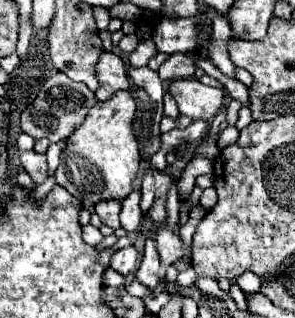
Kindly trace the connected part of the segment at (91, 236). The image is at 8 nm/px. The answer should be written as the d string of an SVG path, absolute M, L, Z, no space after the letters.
M86 225L86 227L82 227L82 239L84 239L88 245L96 245L96 243L100 243L102 233L100 233L96 227Z

